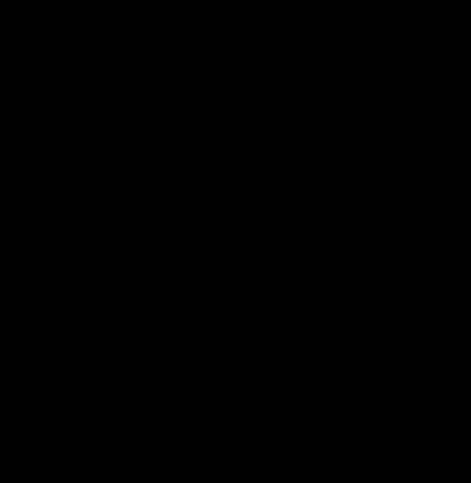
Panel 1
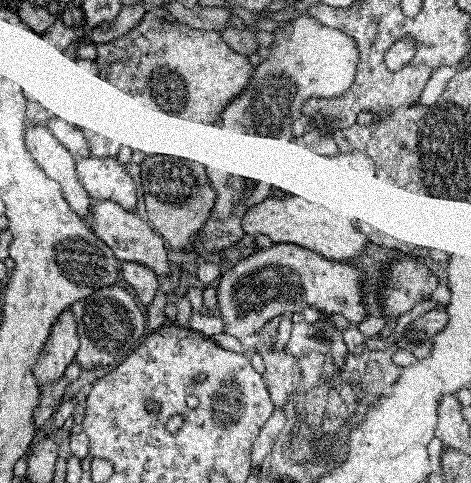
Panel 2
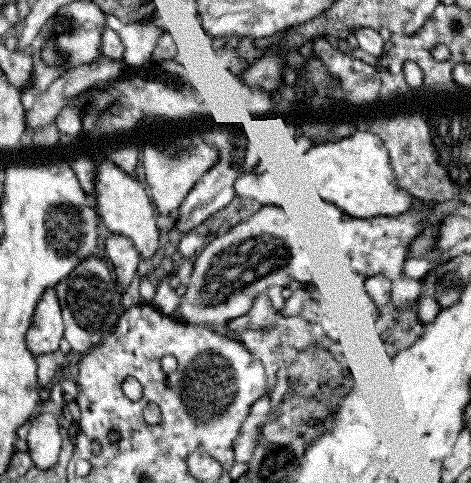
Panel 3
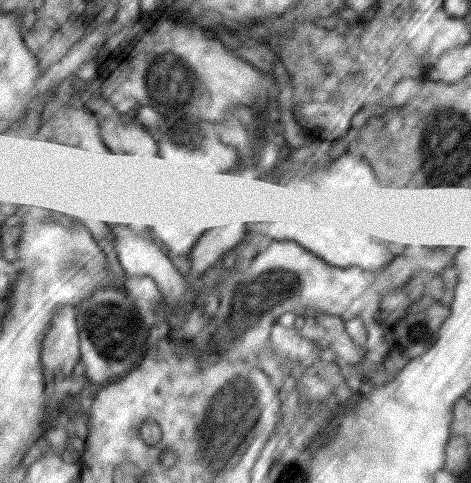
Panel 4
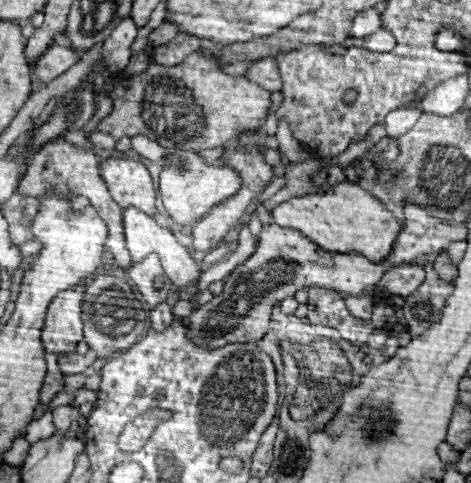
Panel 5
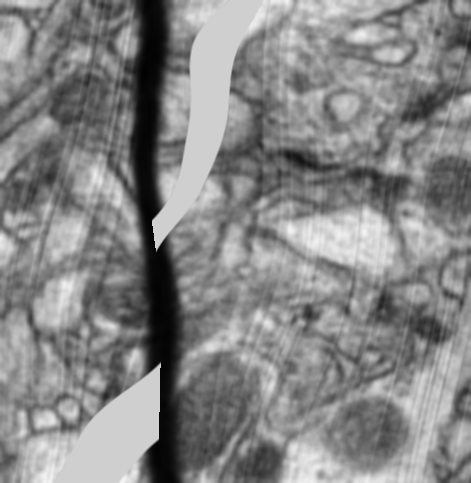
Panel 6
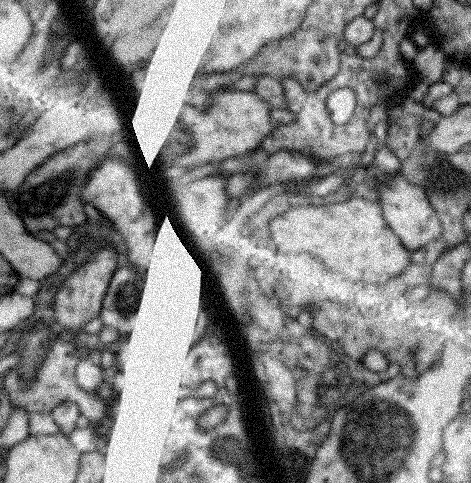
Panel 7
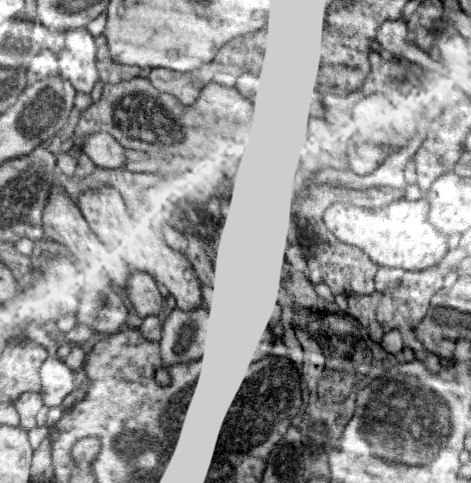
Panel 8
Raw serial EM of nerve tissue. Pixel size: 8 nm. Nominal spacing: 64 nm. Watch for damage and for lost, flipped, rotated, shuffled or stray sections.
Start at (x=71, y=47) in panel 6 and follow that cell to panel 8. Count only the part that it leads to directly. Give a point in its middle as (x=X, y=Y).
(x=46, y=64)

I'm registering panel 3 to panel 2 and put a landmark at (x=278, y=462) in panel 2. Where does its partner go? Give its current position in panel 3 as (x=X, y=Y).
(x=272, y=435)

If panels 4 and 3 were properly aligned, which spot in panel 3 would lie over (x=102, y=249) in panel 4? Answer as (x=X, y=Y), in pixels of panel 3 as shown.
(x=90, y=202)

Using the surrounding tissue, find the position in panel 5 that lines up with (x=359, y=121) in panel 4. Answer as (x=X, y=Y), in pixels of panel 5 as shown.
(x=355, y=143)

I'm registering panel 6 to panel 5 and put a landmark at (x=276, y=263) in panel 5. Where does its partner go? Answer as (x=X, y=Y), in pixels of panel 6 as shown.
(x=273, y=275)

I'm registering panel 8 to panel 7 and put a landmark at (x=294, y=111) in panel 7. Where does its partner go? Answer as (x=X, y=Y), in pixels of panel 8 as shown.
(x=319, y=118)

